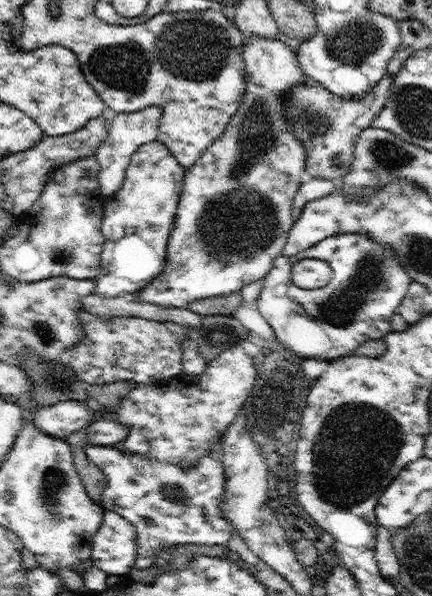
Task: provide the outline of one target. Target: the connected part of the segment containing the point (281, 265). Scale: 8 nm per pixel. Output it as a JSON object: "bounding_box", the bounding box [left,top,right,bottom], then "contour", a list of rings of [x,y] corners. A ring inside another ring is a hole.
{"bounding_box":[258,233,413,359],"contour":[[[338,233],[312,245],[292,257],[286,257],[281,253],[275,260],[272,269],[264,277],[263,290],[258,297],[258,309],[262,317],[272,327],[278,341],[294,351],[298,357],[306,359],[338,359],[344,355],[350,355],[356,351],[361,343],[368,340],[380,340],[390,333],[391,319],[397,311],[400,302],[407,294],[413,279],[404,271],[400,265],[399,257],[391,247],[380,245],[371,241],[365,235],[357,233]],[[297,262],[328,263],[333,271],[331,280],[318,289],[302,289],[295,286],[291,278],[291,269]]]}

